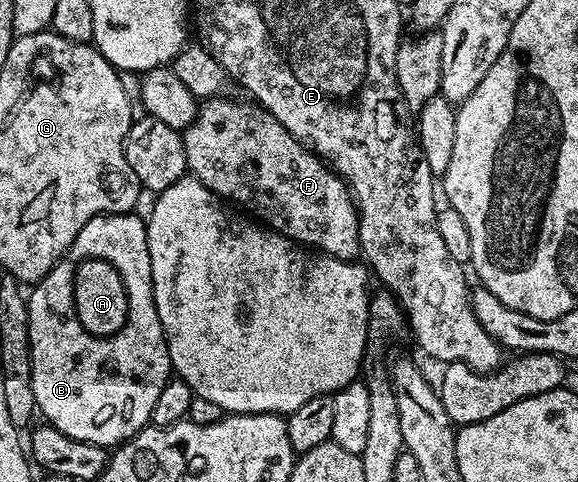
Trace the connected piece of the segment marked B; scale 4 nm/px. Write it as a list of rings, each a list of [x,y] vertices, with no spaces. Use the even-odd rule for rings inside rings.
[[[136,213],[127,215],[99,215],[90,221],[86,221],[86,225],[82,225],[82,233],[78,233],[78,237],[74,237],[74,241],[70,245],[67,256],[59,259],[50,269],[50,273],[46,273],[46,277],[42,277],[27,292],[28,301],[28,350],[32,353],[32,388],[34,389],[34,401],[36,402],[37,412],[42,416],[45,415],[47,426],[56,427],[62,433],[66,433],[66,437],[74,437],[74,441],[86,441],[93,443],[105,449],[115,448],[126,439],[131,439],[133,435],[143,431],[149,426],[152,418],[152,410],[158,401],[158,397],[162,393],[165,383],[169,382],[170,372],[172,371],[172,362],[168,356],[168,341],[164,338],[164,330],[162,329],[162,321],[158,317],[158,309],[154,305],[154,289],[152,288],[152,270],[150,269],[150,249],[148,248],[148,224],[143,218],[140,219]],[[83,259],[101,259],[110,265],[114,265],[114,269],[118,269],[118,273],[124,282],[126,289],[126,297],[128,298],[128,320],[125,321],[123,329],[117,335],[107,337],[97,337],[88,334],[82,329],[82,325],[76,316],[74,309],[74,289],[72,288],[72,275],[76,272],[76,264]]]

